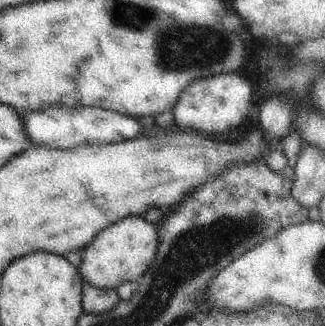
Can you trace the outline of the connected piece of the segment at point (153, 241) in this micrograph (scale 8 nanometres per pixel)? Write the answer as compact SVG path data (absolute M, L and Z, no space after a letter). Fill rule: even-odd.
M128 216L106 230L102 230L90 246L82 252L80 264L81 278L96 288L117 289L126 283L139 281L144 273L152 266L158 252L158 227L144 218Z

